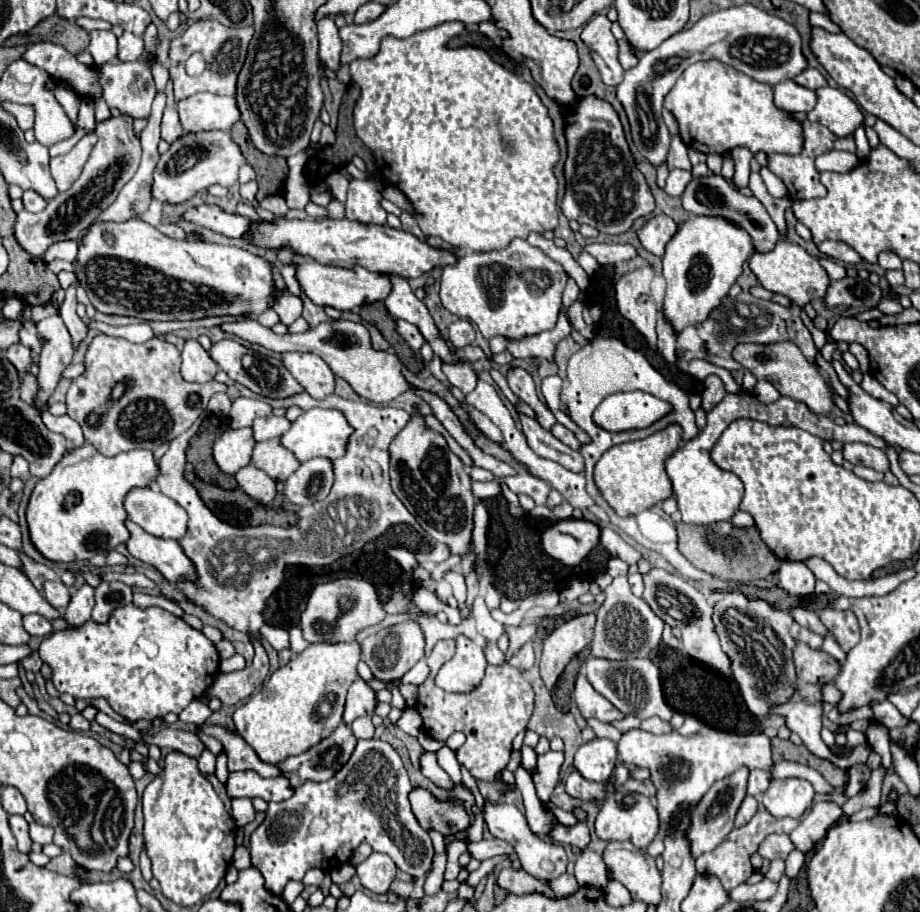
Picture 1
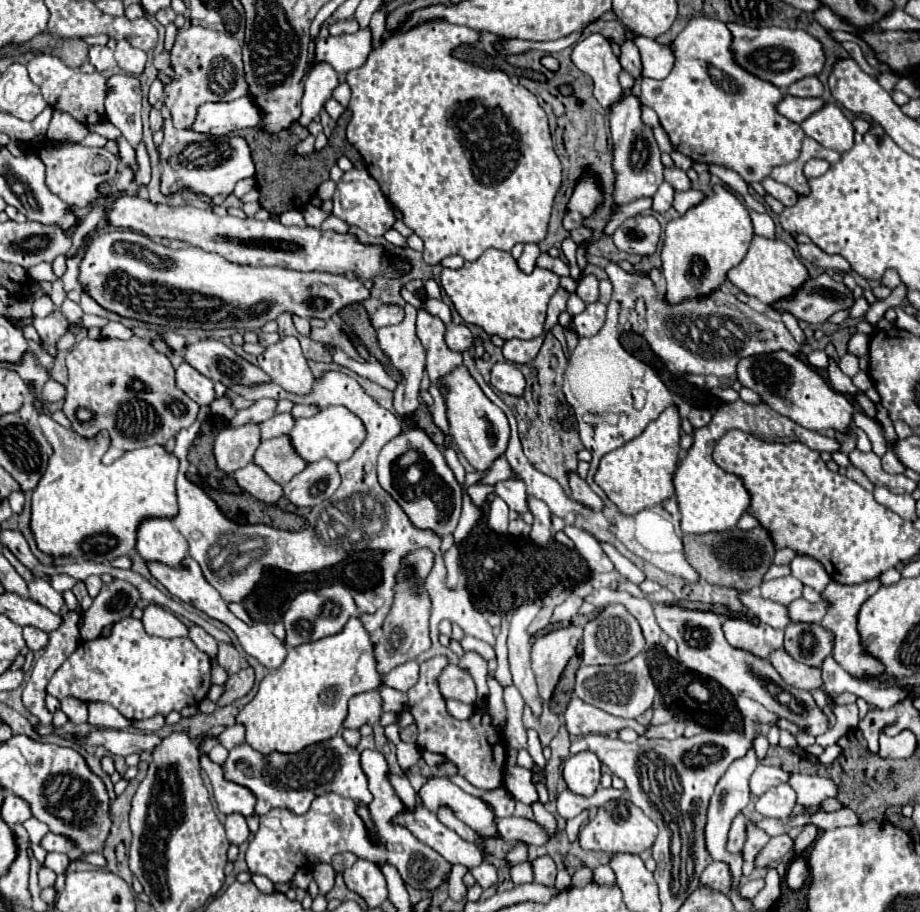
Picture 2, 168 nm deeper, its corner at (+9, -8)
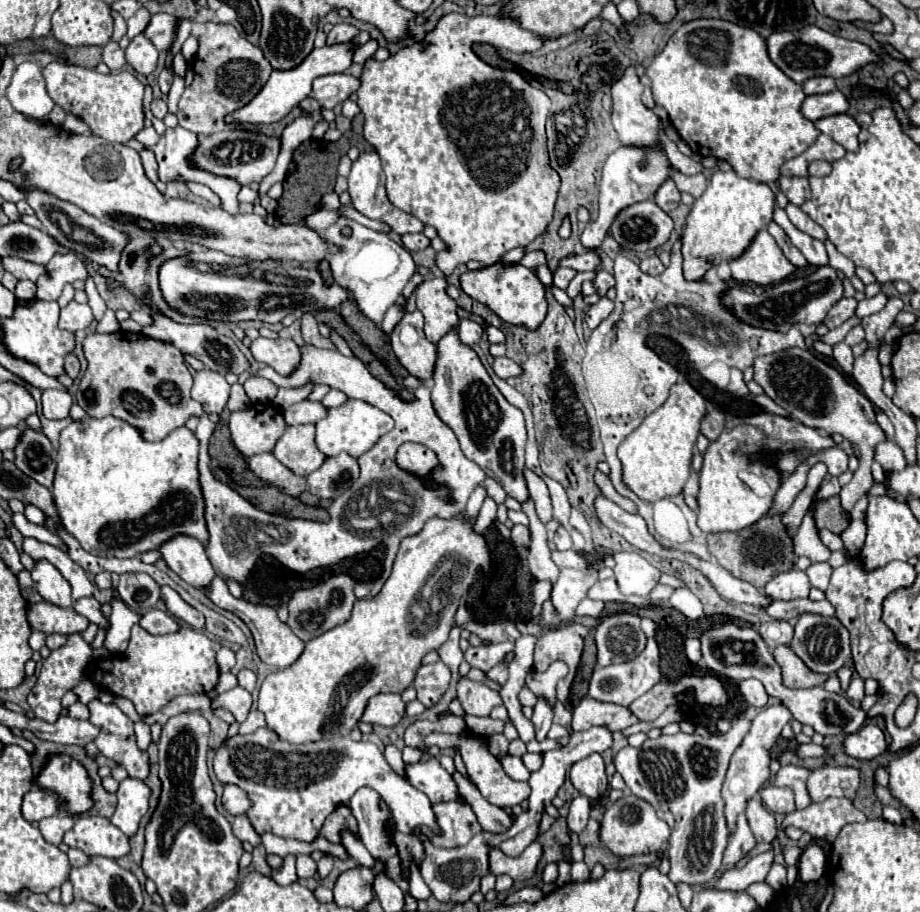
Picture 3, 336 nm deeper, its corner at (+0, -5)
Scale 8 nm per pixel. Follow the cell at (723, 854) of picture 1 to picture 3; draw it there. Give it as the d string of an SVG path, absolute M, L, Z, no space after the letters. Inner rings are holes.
M825 799L823 803L811 803L803 811L793 811L785 815L781 829L787 827L799 827L807 831L811 837L817 839L827 839L835 841L837 833L847 825L847 823L863 823L867 817L855 809L851 799Z

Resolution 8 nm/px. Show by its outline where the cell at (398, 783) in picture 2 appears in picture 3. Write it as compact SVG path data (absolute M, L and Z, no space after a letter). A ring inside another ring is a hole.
M387 745L385 751L383 751L383 755L385 755L387 763L393 767L393 771L395 771L399 777L405 777L405 775L403 775L405 763L403 763L403 759L401 759L401 751L399 751L399 749L397 749L395 745Z

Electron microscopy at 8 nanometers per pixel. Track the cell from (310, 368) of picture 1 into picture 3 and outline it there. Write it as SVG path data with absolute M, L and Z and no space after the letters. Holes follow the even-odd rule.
M259 337L249 349L257 361L273 367L279 375L291 375L299 367L299 345L293 339Z

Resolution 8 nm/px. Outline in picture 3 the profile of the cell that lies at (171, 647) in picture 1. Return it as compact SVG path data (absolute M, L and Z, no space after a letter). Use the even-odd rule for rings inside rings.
M133 625L129 647L119 655L93 659L89 679L99 689L133 701L139 715L153 715L179 695L209 693L215 689L219 679L215 653L219 647L217 641L191 627L183 627L169 635L151 635L141 625Z

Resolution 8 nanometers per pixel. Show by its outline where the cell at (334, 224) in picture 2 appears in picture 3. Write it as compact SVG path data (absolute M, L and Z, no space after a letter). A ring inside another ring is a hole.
M339 217L337 223L333 223L325 231L325 239L341 247L341 251L327 255L319 264L319 270L323 271L325 263L325 267L331 269L331 279L333 279L331 283L339 283L349 293L353 293L363 315L379 325L385 317L385 311L395 303L395 299L401 295L403 287L417 269L409 251L399 243L391 241L385 233L371 231L345 217Z

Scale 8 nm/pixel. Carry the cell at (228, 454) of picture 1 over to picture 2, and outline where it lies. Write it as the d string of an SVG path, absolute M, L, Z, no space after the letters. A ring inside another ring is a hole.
M254 422L232 426L228 424L214 442L214 456L218 462L218 468L226 474L234 474L248 462L252 462L252 456L256 448L260 446L260 426Z

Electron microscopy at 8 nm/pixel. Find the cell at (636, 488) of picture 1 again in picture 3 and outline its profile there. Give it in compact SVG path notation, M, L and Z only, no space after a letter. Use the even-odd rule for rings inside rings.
M675 383L669 399L653 411L617 449L623 465L623 483L643 501L657 501L679 495L691 473L691 455L697 441L699 423L705 415L705 399L689 385Z

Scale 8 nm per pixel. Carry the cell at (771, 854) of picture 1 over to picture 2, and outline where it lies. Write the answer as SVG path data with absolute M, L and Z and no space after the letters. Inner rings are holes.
M746 822L746 844L744 844L744 850L742 850L744 876L750 876L750 872L754 870L754 858L766 846L768 840L770 840L770 836L764 830L760 830L754 822Z

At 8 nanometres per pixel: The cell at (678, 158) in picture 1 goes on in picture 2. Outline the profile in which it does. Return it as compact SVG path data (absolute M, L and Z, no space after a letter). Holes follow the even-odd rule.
M664 168L664 178L666 178L666 182L670 182L670 186L676 192L682 192L682 190L690 190L692 188L690 178L680 168Z

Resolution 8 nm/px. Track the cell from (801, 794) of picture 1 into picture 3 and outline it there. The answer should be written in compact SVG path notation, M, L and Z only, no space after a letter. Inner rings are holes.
M767 787L761 789L761 799L765 803L765 807L773 813L791 813L795 811L795 799L793 799L793 791L789 787Z

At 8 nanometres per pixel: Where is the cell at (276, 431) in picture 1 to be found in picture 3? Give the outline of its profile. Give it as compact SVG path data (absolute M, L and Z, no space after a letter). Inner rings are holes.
M301 401L291 405L283 417L287 425L301 425L301 423L315 423L325 417L325 407L319 401Z

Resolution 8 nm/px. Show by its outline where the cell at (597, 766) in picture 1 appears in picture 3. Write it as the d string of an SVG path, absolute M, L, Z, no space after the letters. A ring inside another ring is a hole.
M591 753L589 757L577 761L569 771L569 779L573 787L589 799L601 797L609 787L605 775L605 763L599 753Z

